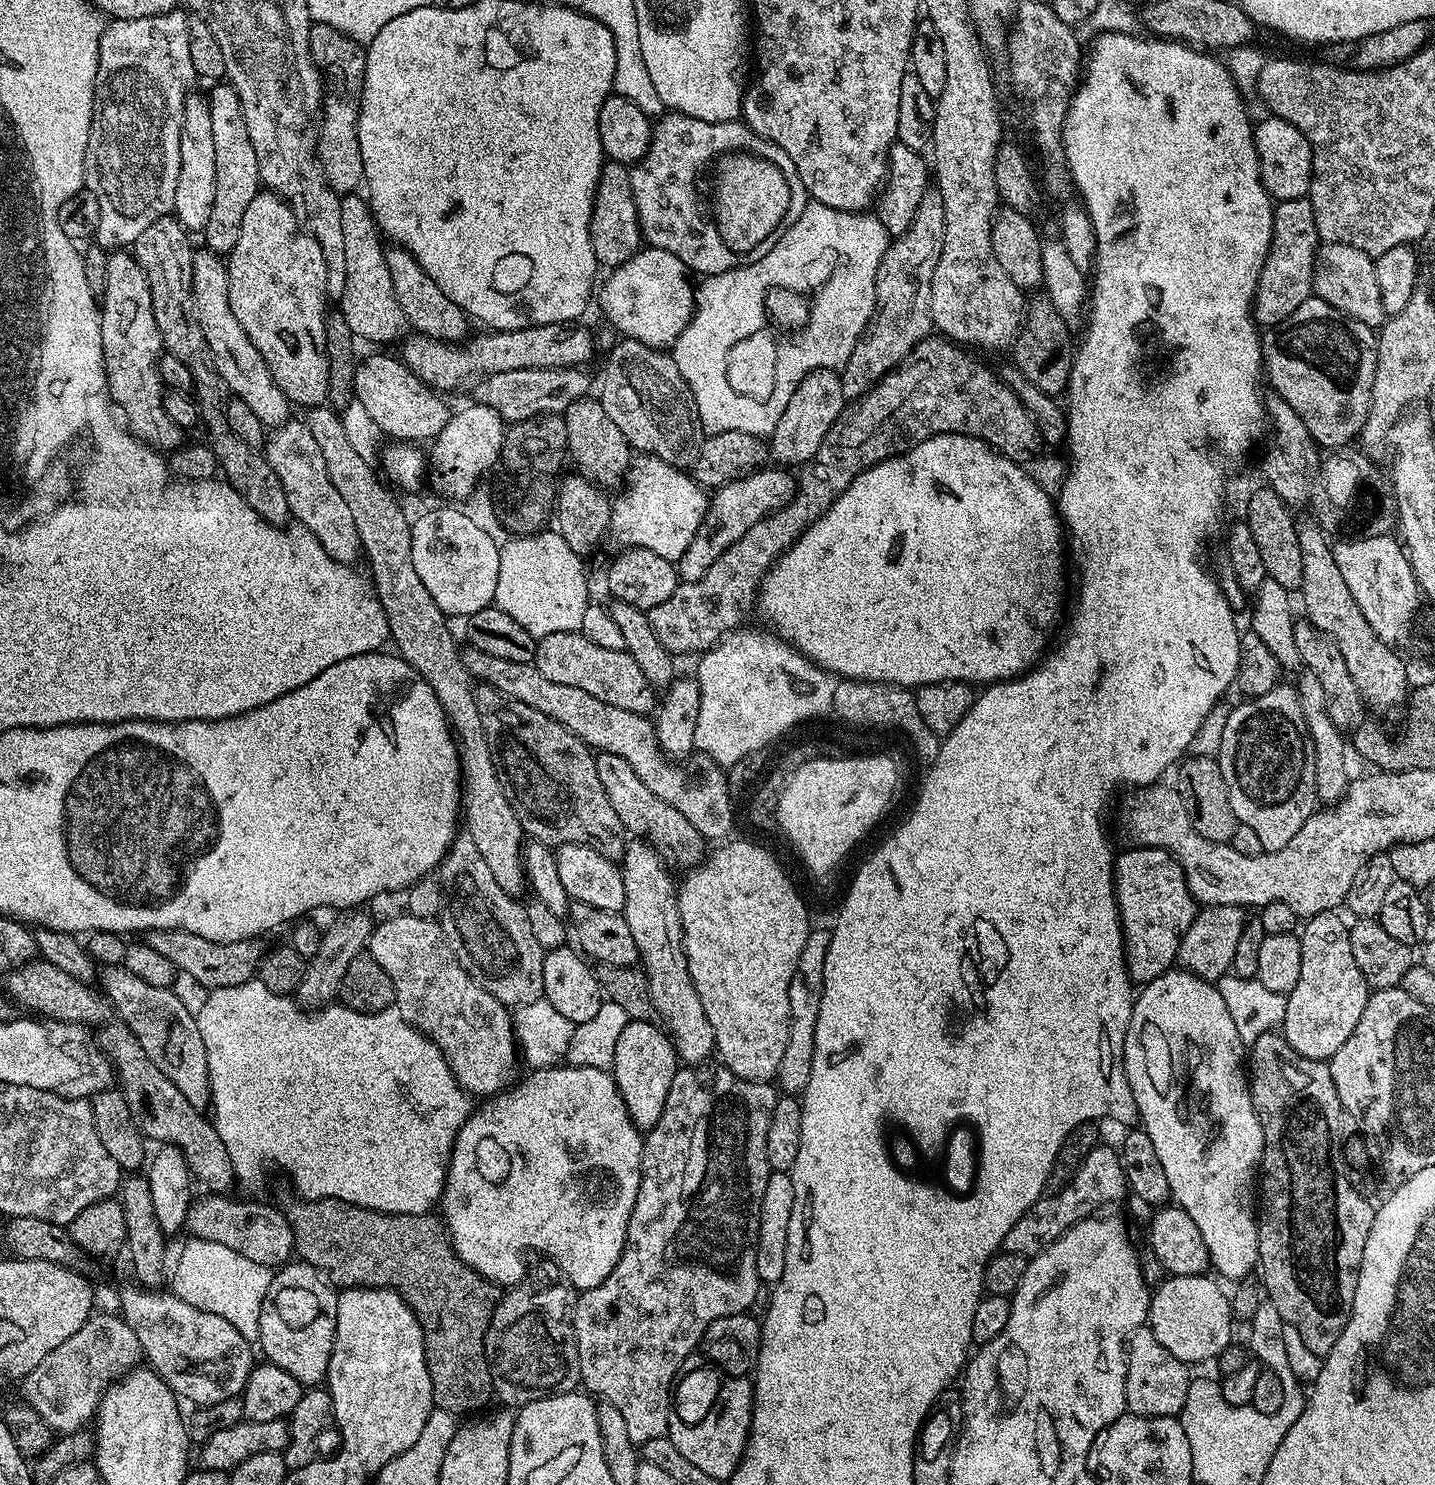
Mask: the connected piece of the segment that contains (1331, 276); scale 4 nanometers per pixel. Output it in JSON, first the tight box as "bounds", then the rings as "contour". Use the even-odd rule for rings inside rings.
{"bounds":[1312,243,1386,330],"contour":[[[1321,243],[1316,250],[1316,265],[1312,279],[1314,295],[1330,302],[1342,314],[1370,326],[1373,330],[1384,327],[1386,319],[1382,306],[1382,289],[1378,286],[1376,261],[1362,250],[1345,244]]]}

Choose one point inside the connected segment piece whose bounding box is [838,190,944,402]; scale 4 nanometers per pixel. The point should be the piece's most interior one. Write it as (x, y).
(902, 318)

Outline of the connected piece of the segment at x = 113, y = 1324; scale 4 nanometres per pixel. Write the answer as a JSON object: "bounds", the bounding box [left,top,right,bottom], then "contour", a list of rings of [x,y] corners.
{"bounds":[22,1315,141,1433],"contour":[[[93,1315],[78,1334],[70,1334],[58,1350],[50,1350],[29,1376],[22,1381],[23,1403],[37,1411],[53,1433],[78,1432],[93,1419],[104,1391],[121,1378],[127,1377],[141,1363],[138,1334],[119,1315]]]}

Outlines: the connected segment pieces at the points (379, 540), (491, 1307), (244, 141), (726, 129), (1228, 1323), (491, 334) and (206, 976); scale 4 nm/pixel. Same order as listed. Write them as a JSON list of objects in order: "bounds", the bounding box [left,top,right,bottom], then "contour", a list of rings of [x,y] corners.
[{"bounds":[306,406,526,897],"contour":[[[329,406],[309,408],[306,423],[310,434],[314,434],[314,439],[318,441],[318,447],[322,449],[330,482],[338,486],[338,494],[342,494],[354,517],[354,526],[358,526],[358,538],[366,560],[368,556],[367,571],[388,619],[391,643],[396,643],[395,651],[406,663],[414,666],[430,690],[434,690],[434,698],[438,698],[456,737],[466,820],[468,816],[467,835],[474,838],[474,846],[478,846],[478,854],[482,854],[482,862],[490,866],[498,886],[502,886],[506,894],[523,897],[526,877],[522,849],[526,844],[526,833],[496,777],[486,734],[482,734],[482,718],[476,705],[474,681],[460,661],[456,640],[448,629],[449,617],[444,615],[438,602],[430,598],[430,590],[426,590],[422,578],[418,578],[418,570],[414,570],[410,516],[404,513],[403,506],[396,501],[397,493],[383,479],[380,481],[371,468],[373,465],[353,449],[353,444],[343,430],[339,411]]]},{"bounds":[282,1199,502,1418],"contour":[[[295,1199],[282,1208],[284,1217],[290,1222],[290,1230],[294,1230],[295,1255],[303,1263],[317,1268],[325,1280],[337,1289],[394,1290],[410,1306],[424,1331],[424,1353],[426,1366],[430,1370],[433,1405],[441,1408],[443,1412],[452,1413],[457,1418],[464,1418],[487,1409],[488,1399],[493,1399],[494,1393],[490,1366],[484,1356],[484,1339],[502,1292],[492,1281],[466,1266],[466,1262],[462,1262],[462,1258],[454,1250],[452,1240],[448,1237],[443,1219],[432,1212],[394,1214],[375,1212],[341,1200]]]},{"bounds":[202,82,262,254],"contour":[[[227,82],[217,83],[213,88],[216,89],[209,91],[207,98],[214,134],[214,207],[210,210],[210,222],[206,222],[202,239],[212,252],[227,254],[234,250],[238,242],[246,206],[254,202],[256,195],[262,191],[262,185],[258,174],[258,158],[254,154],[254,142],[250,142],[250,133],[246,130],[246,117],[238,94]]]},{"bounds":[630,111,785,277],"contour":[[[673,111],[661,115],[655,121],[648,153],[630,168],[630,186],[634,190],[634,206],[638,210],[643,243],[674,254],[689,273],[700,272],[701,277],[717,276],[737,267],[737,253],[722,242],[722,234],[718,234],[705,201],[704,204],[700,201],[696,179],[708,163],[709,167],[719,157],[745,150],[776,160],[785,157],[777,144],[754,135],[740,120],[702,122]]]},{"bounds":[1147,1275,1234,1366],"contour":[[[1211,1275],[1203,1276],[1168,1276],[1155,1285],[1152,1292],[1152,1301],[1148,1307],[1147,1327],[1152,1329],[1154,1338],[1174,1354],[1183,1364],[1195,1366],[1203,1360],[1215,1361],[1218,1356],[1226,1350],[1229,1343],[1234,1340],[1232,1334],[1232,1324],[1234,1317],[1232,1314],[1232,1301],[1229,1293],[1220,1289],[1221,1281],[1219,1279],[1211,1280]]]},{"bounds":[402,322,596,394],"contour":[[[569,322],[530,326],[509,332],[488,330],[485,331],[485,336],[473,335],[467,342],[461,343],[444,343],[412,334],[403,341],[405,344],[402,361],[410,371],[420,376],[422,382],[440,394],[454,391],[459,384],[471,385],[483,380],[485,376],[502,374],[506,370],[579,368],[587,365],[587,360],[596,352],[596,344],[592,341],[591,334],[582,325],[580,322]]]},{"bounds":[142,928,266,990],"contour":[[[177,928],[145,932],[142,943],[151,946],[155,952],[164,955],[170,962],[174,962],[177,973],[184,975],[185,972],[194,983],[201,984],[204,990],[242,986],[250,982],[259,973],[260,962],[266,955],[266,948],[260,945],[259,939],[210,942],[210,938],[201,938],[198,934],[190,934]]]}]

